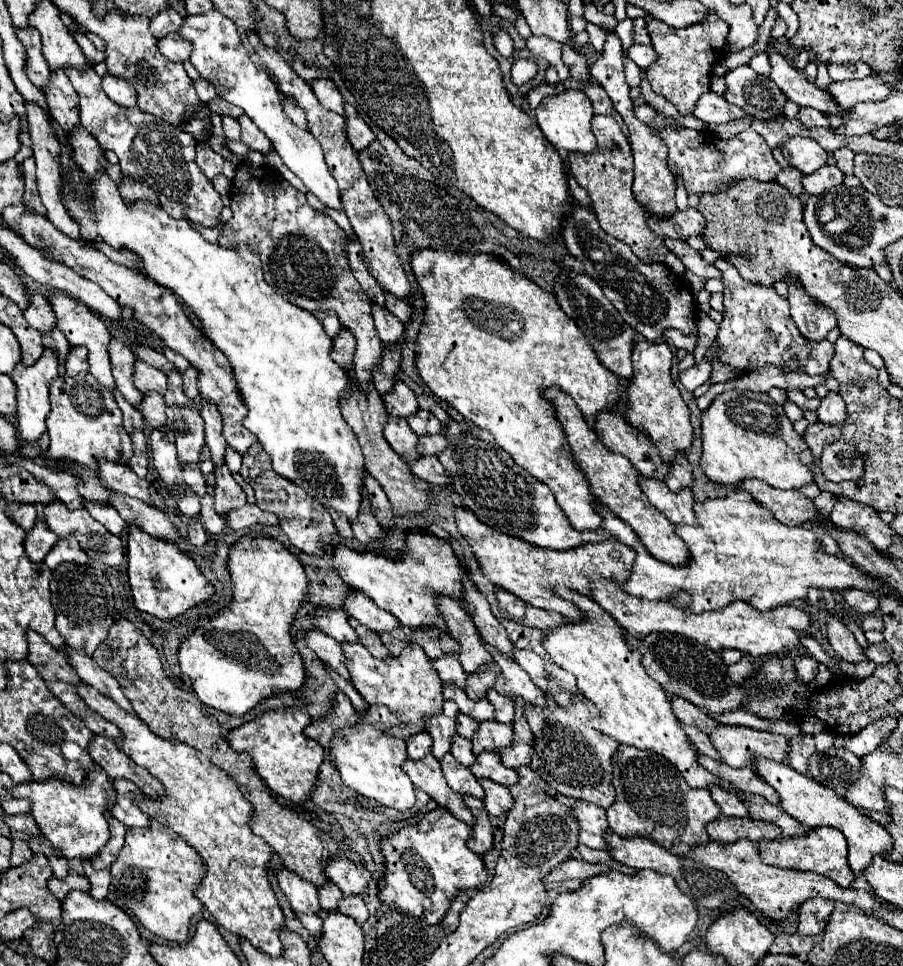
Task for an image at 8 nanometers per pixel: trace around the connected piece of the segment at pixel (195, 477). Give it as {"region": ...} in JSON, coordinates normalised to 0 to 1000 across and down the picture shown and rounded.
{"region":[[[203,480],[203,491],[205,491],[205,501],[218,511],[225,513],[229,509],[229,501],[227,495],[220,487],[220,480]]]}

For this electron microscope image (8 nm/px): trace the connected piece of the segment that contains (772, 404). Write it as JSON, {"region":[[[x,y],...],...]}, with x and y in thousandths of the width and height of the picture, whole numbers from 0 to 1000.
{"region":[[[805,404],[790,412],[787,420],[776,429],[776,455],[779,455],[779,468],[776,468],[776,484],[785,493],[785,497],[794,501],[807,501],[814,503],[825,495],[841,495],[856,505],[874,507],[874,505],[887,505],[900,497],[900,491],[894,482],[887,480],[883,474],[885,468],[894,464],[891,455],[878,445],[876,435],[865,424],[867,420],[852,412],[852,408],[845,406],[832,406],[832,404]]]}

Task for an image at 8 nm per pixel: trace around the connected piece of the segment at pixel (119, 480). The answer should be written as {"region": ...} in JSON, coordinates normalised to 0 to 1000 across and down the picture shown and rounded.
{"region":[[[110,476],[107,480],[110,480],[107,495],[114,503],[167,522],[165,499],[161,495],[154,495],[141,480],[125,480],[121,476]]]}

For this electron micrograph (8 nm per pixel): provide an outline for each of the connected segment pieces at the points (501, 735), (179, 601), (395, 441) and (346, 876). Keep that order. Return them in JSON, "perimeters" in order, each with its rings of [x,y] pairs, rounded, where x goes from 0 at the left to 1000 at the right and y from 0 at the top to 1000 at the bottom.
{"perimeters":[[[[548,745],[530,749],[528,758],[522,762],[522,770],[524,770],[526,781],[530,781],[535,776],[550,778],[553,774],[564,774],[566,766],[568,766],[566,752],[548,747]]],[[[141,547],[141,594],[150,629],[181,642],[189,642],[205,631],[236,617],[236,607],[216,586],[214,578],[194,563],[172,557],[156,547]]],[[[429,431],[429,439],[424,443],[424,451],[431,458],[431,462],[449,476],[455,478],[460,474],[464,474],[464,468],[460,466],[462,460],[462,449],[453,443],[449,433],[437,433],[437,431]]],[[[371,886],[360,894],[360,905],[364,911],[369,911],[382,928],[389,925],[402,925],[406,913],[411,911],[411,905],[398,896],[393,896],[382,886]]]]}

